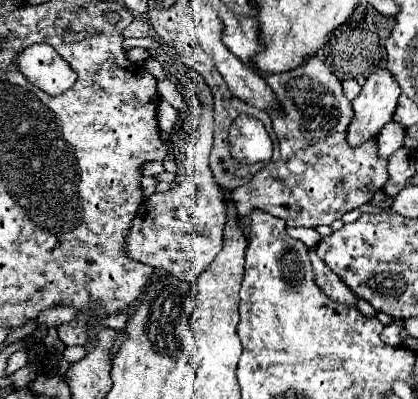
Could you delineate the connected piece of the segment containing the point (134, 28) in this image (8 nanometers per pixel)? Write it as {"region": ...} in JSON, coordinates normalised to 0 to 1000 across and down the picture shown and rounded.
{"region":[[[323,40],[318,55],[294,75],[294,90],[299,95],[337,95],[337,90],[352,90],[356,75],[361,75],[356,55],[342,40]]]}

